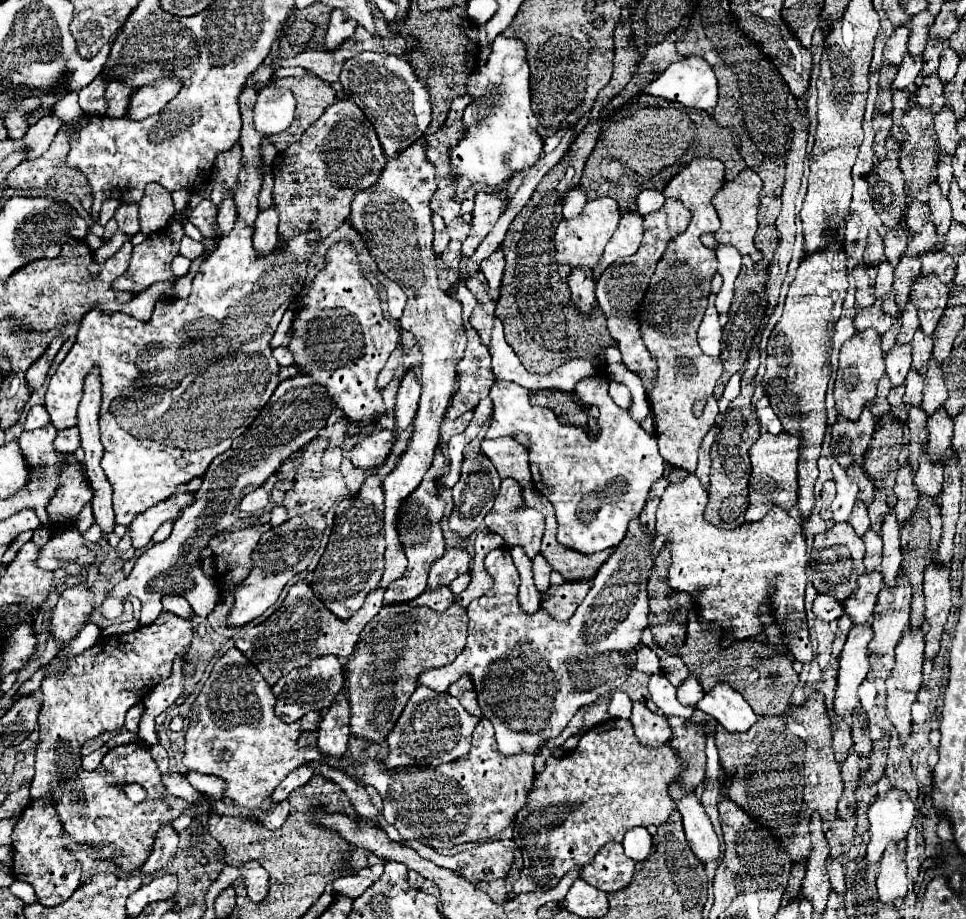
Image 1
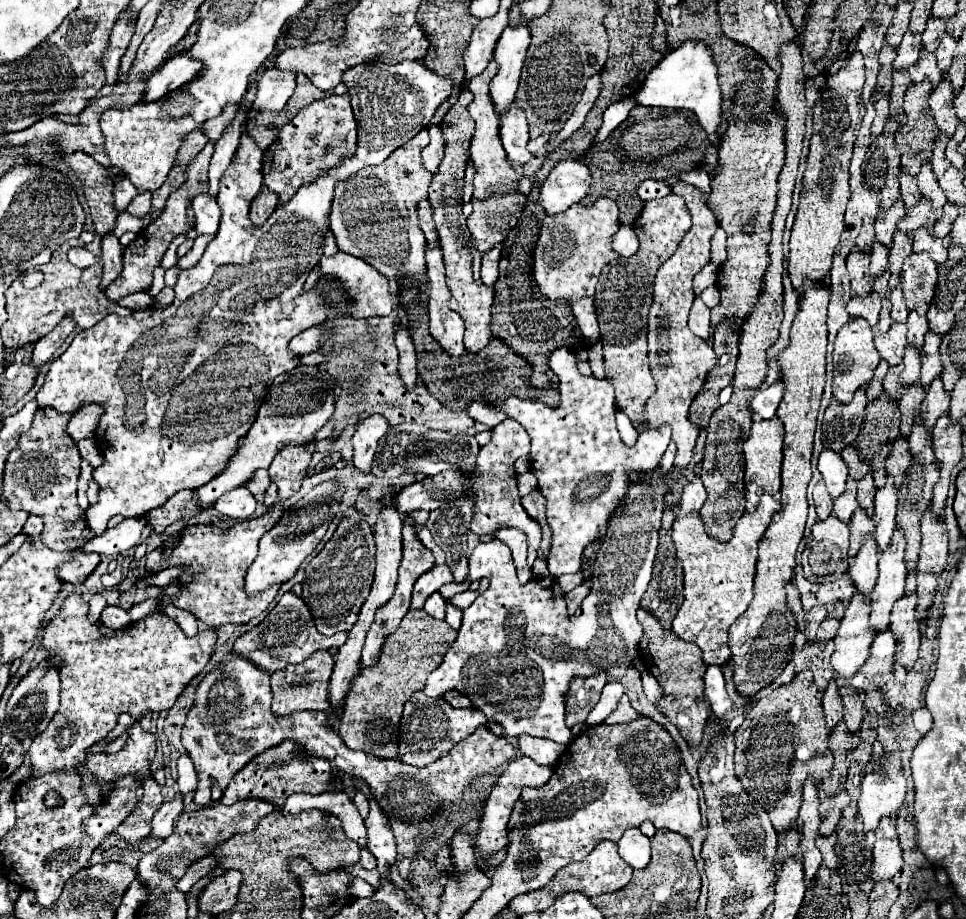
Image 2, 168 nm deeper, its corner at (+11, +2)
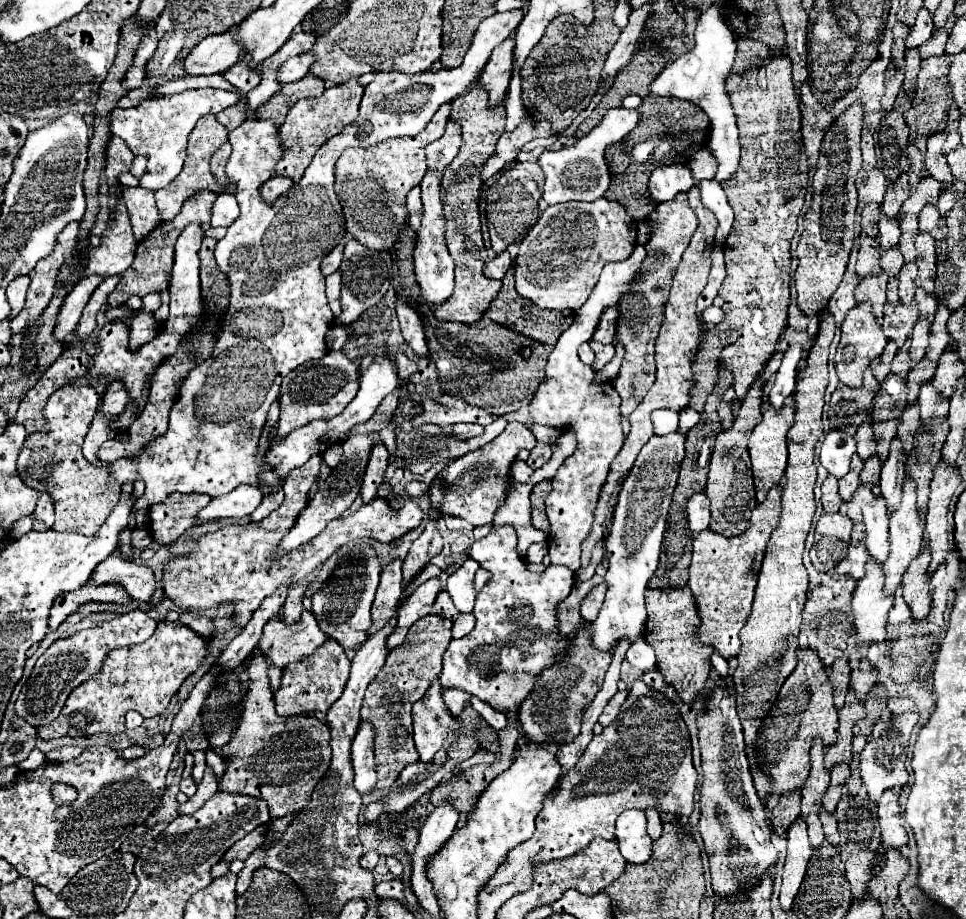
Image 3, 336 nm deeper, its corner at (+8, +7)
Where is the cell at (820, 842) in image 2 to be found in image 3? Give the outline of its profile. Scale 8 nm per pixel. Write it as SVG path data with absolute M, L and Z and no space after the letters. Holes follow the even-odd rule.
M823 809L821 811L821 823L823 823L823 831L825 831L825 839L833 845L839 845L839 829L837 829L837 819Z

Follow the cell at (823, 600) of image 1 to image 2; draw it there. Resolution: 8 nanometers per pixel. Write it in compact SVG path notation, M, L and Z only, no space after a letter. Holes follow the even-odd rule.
M842 576L840 580L834 580L830 584L820 584L816 592L816 600L820 604L836 602L836 600L850 600L854 596L854 586L848 576Z

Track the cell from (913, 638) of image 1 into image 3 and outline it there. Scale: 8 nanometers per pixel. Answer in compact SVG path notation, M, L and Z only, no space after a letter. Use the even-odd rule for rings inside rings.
M925 545L903 575L903 597L911 607L915 619L925 619L931 611L931 597L929 597L931 577L927 575L929 561L931 561L931 551L927 551Z

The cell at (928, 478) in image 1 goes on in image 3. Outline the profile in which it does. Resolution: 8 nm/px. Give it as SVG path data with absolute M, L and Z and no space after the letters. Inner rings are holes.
M931 381L923 383L917 401L921 405L921 421L923 423L937 423L947 417L949 399L943 399L943 395L939 395L939 391L935 391L935 387L931 387Z

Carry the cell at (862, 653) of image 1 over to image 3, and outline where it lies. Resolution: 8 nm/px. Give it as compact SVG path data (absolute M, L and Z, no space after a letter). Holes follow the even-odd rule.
M869 559L865 577L857 583L853 593L853 623L857 629L857 641L883 641L887 629L887 615L893 607L893 599L885 595L885 575L879 563Z

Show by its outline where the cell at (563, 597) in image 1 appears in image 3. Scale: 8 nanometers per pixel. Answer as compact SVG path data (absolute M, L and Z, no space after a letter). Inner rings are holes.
M601 583L597 585L581 603L581 615L585 621L595 621L597 619L597 613L599 613L599 607L603 605L603 599L605 599L605 591L607 591L607 583Z

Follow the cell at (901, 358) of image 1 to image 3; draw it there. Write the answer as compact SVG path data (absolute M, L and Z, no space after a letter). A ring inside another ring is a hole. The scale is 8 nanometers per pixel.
M887 303L883 323L881 323L883 333L893 343L897 343L897 347L901 347L907 341L907 335L913 329L913 325L917 323L917 319L919 319L919 311L917 311L915 303L911 303L911 305L903 305L903 303L891 305L891 303Z

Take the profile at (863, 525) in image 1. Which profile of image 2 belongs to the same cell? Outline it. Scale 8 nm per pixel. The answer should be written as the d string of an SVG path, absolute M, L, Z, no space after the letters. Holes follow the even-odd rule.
M848 478L844 494L838 500L834 500L834 514L844 524L850 524L850 518L852 518L856 508L858 508L858 502L856 502L856 482L852 478Z

